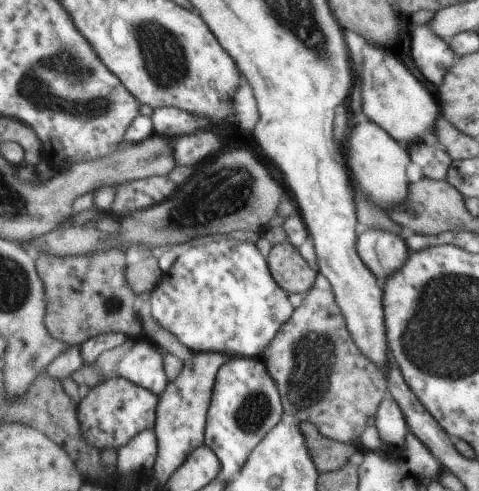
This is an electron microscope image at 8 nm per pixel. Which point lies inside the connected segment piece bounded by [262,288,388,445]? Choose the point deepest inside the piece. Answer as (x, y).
(324, 378)

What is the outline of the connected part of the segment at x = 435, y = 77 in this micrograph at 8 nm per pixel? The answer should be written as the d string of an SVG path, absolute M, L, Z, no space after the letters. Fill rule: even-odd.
M427 24L415 26L411 36L411 55L423 78L439 87L457 58L445 40L435 36Z

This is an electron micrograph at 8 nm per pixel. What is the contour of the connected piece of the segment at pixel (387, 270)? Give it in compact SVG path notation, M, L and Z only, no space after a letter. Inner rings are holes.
M367 230L359 236L359 258L380 282L387 280L407 258L403 240L389 232Z

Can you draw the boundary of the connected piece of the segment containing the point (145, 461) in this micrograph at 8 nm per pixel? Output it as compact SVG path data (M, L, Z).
M143 431L134 436L117 454L117 470L123 473L153 469L158 455L156 432Z

